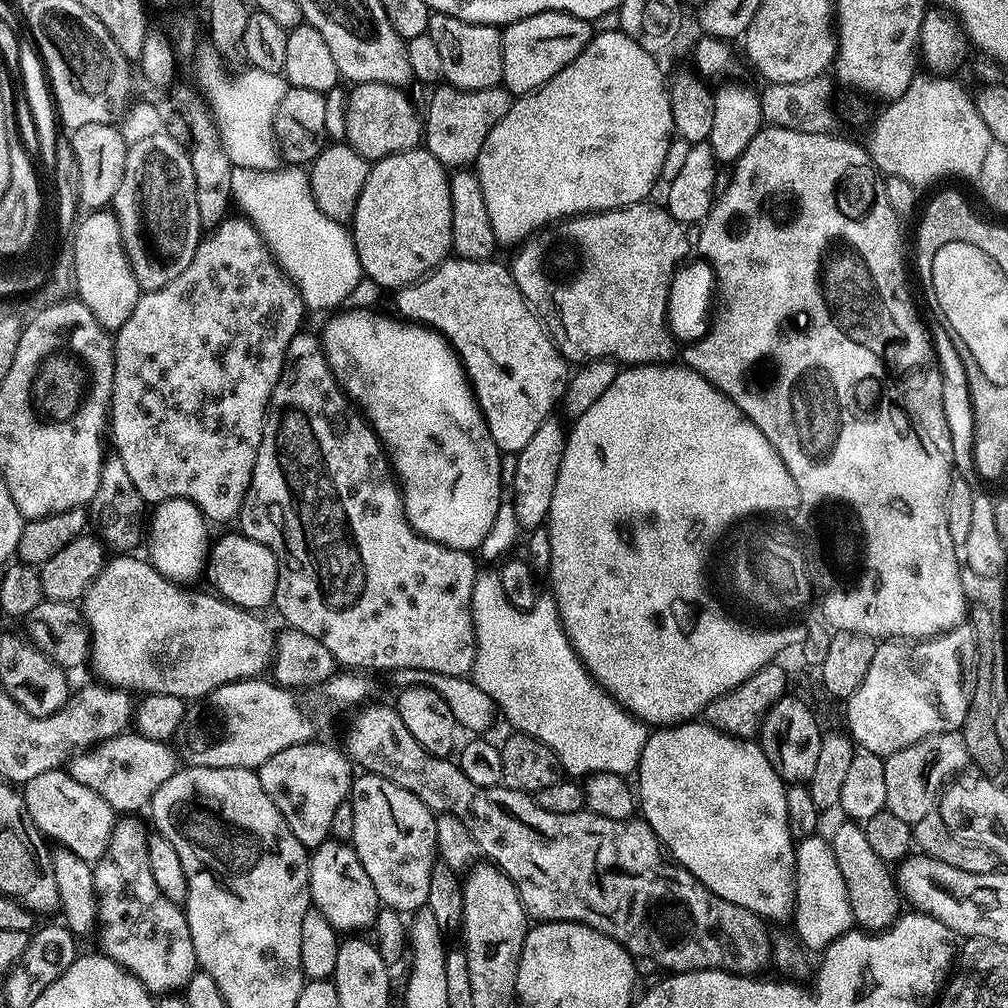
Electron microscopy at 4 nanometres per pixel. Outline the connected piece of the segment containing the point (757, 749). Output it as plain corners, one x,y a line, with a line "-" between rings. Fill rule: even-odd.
681,722
671,726
660,726
649,735
646,746
642,750
638,769
639,776
640,781
635,781
634,784
635,791
638,793
639,815
644,815
641,816
643,823
652,828
653,834
673,861
686,869
698,883
708,888
714,895
721,896
726,902
736,904
739,908
750,910
761,918
771,921
770,919
780,920
783,916
791,917
793,915
796,903
796,849
786,818
786,784
776,773
774,766
770,766
764,749
760,747
759,743
748,738
728,736
707,722

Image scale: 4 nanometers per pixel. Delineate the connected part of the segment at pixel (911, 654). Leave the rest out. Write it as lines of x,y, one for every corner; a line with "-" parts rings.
968,628
951,629
939,636
929,636
915,642
877,643
874,662
870,662
870,670
866,670
862,686
858,686
858,690
846,701
851,739
857,745
860,743
863,751
887,758
927,736
961,731
970,699
966,684
964,688
964,664
971,665
975,659
975,632

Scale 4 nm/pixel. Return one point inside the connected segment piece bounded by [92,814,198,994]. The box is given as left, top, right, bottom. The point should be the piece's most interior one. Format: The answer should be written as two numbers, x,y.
148,934

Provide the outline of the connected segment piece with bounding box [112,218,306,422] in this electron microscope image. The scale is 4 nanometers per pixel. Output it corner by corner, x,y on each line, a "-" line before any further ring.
225,218
216,228
207,233
206,238
201,239
194,258
190,258
190,266
186,266
186,270
182,270
182,274
178,274
178,278
174,278
174,282
166,282
166,286
153,292
144,292
140,301
134,306
134,314
130,314
130,318
126,318
126,322
115,333
116,369
114,370
112,402
122,400
122,392
120,392
122,388
136,388
136,384
140,384
140,382
142,384
156,384
154,388
170,388
170,386
176,386
180,380
186,382
186,378
188,378
190,390
192,390
194,382
204,382
204,386
208,384
208,388
204,388
204,392
208,390
210,396
220,392
220,398
226,400
228,410
234,406
236,406
236,410
238,410
238,406
240,408
252,406
252,412
256,414
256,422
264,422
264,416
268,413
268,399
271,398
274,386
284,369
286,350
293,338
302,331
303,324
300,323
304,320
306,305
299,290
296,289
296,285
284,275
284,271
276,263
276,257
268,249
267,242
260,237
260,231
247,218
232,219

